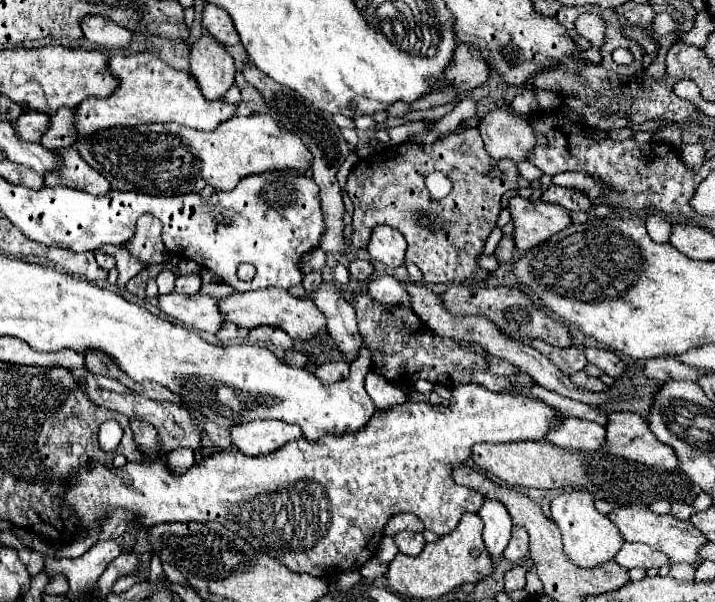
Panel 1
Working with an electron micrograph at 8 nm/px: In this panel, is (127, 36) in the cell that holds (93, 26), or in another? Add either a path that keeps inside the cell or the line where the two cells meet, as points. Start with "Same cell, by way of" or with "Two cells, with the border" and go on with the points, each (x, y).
Same cell, by way of (107, 36)

